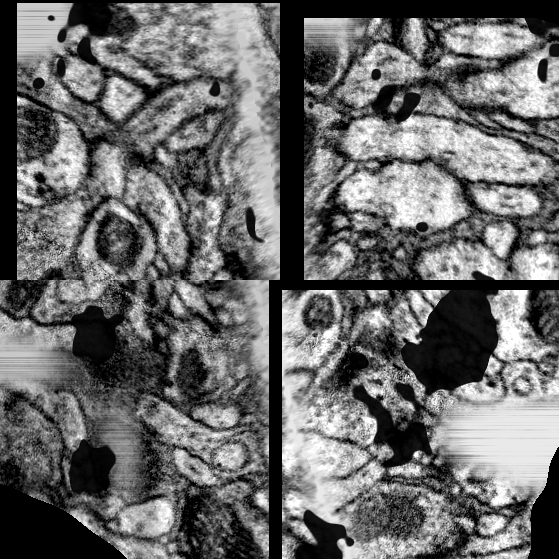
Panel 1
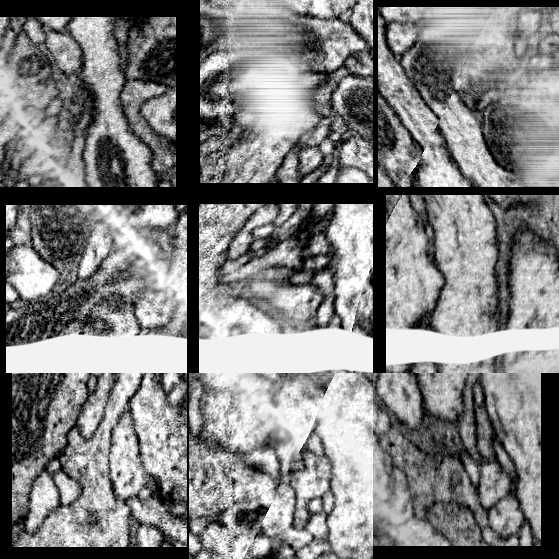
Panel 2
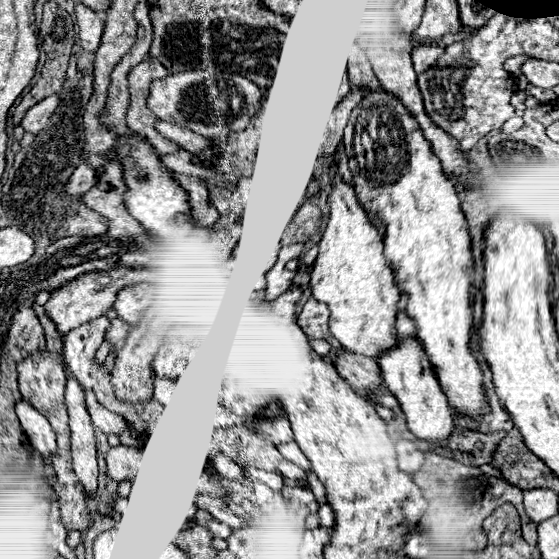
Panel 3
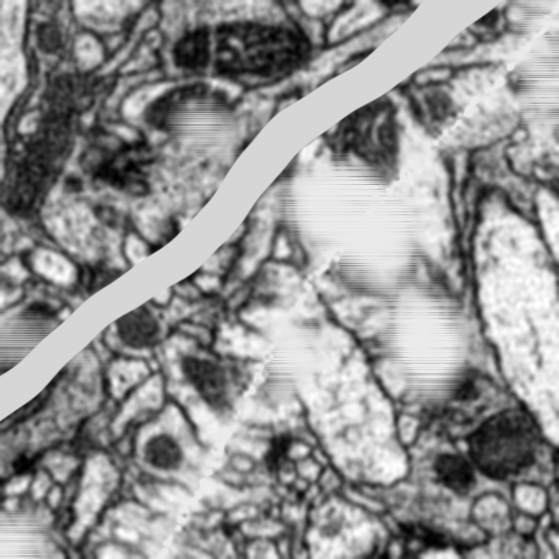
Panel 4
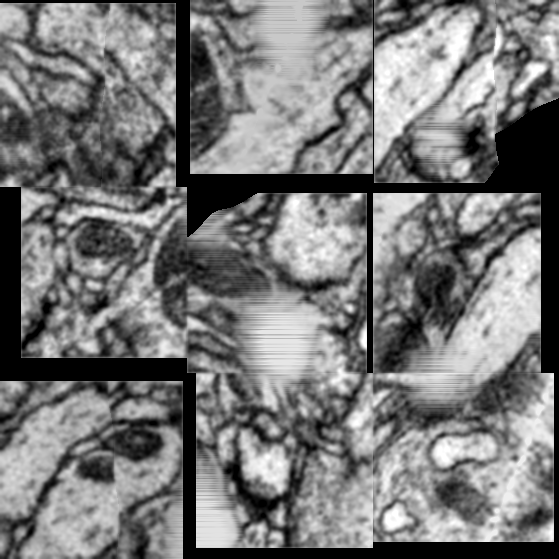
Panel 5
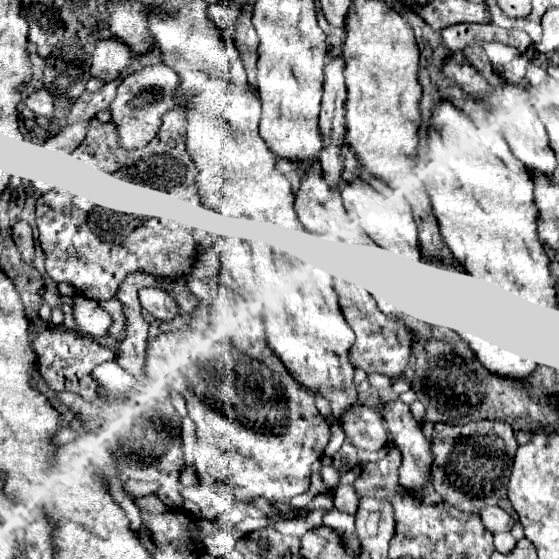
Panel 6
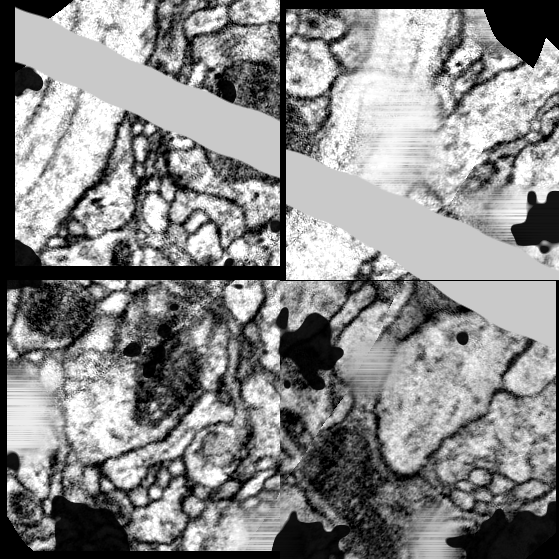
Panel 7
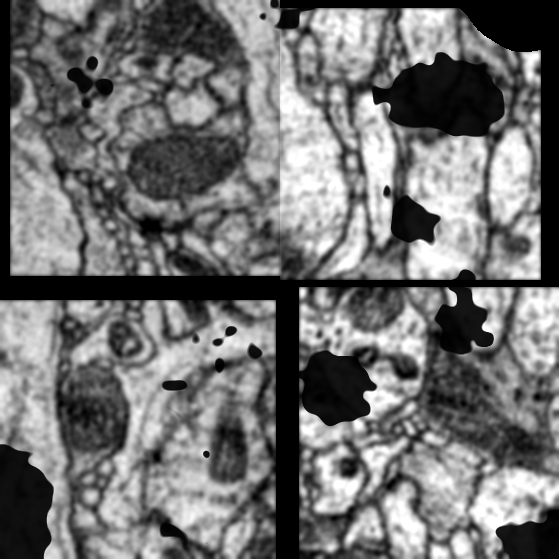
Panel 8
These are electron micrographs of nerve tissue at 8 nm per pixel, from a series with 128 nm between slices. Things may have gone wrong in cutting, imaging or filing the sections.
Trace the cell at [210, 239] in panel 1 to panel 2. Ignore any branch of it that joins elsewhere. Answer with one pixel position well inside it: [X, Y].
[311, 160]

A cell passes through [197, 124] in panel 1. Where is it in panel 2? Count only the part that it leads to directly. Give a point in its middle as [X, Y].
[365, 65]

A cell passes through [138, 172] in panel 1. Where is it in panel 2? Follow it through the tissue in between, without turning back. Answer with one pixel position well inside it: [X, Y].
[209, 230]

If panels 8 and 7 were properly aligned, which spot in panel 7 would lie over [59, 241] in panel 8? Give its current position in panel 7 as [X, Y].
[85, 170]

